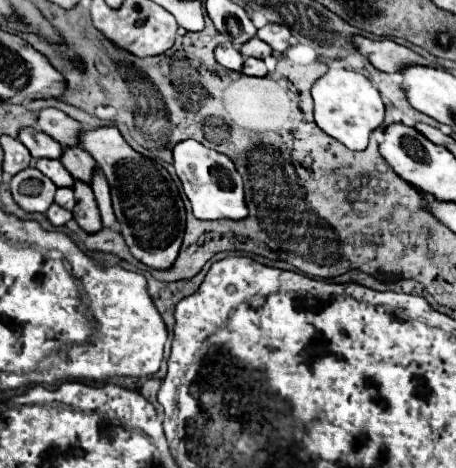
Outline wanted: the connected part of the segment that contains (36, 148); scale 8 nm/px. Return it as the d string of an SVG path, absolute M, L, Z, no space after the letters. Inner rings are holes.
M24 128L18 140L30 150L34 158L50 158L50 160L62 158L62 146L58 146L58 142L54 142L52 138L46 138L44 132L38 132L34 128Z

